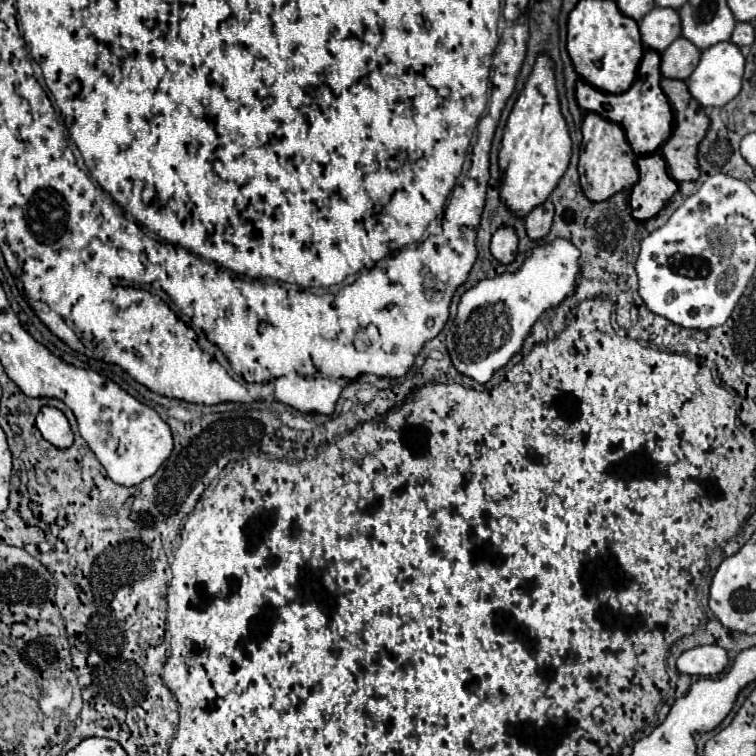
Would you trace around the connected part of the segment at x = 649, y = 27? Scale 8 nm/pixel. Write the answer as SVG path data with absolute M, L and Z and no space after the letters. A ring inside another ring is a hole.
M652 8L648 16L640 20L640 34L644 46L652 50L666 50L680 34L682 34L682 22L680 14L674 8Z

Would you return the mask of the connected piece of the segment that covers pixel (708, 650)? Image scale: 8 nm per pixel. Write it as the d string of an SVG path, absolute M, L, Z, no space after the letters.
M696 646L686 650L678 660L676 668L690 676L714 676L726 668L726 650L720 646Z

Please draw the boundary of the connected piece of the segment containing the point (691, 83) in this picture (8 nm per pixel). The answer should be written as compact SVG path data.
M718 42L702 52L700 64L692 72L692 76L686 80L688 90L698 100L700 106L724 106L734 96L738 96L742 88L742 76L744 76L744 54L742 50L732 42Z

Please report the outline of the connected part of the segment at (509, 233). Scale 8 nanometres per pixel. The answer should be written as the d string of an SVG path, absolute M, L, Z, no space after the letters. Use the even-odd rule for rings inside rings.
M500 226L492 234L490 250L492 250L496 260L500 260L502 264L510 264L516 258L516 252L518 252L518 234L516 234L516 230L512 226Z

